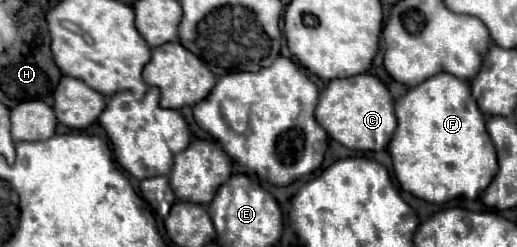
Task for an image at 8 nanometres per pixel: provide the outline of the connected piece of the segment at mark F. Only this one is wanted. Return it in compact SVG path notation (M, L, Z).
M448 73L426 79L424 83L408 89L408 93L396 101L396 119L398 127L388 145L388 151L394 163L394 175L404 191L418 199L442 205L456 197L476 199L482 189L486 189L490 177L494 177L494 169L498 169L498 163L494 157L494 145L484 127L484 115L480 113L470 93L468 81L450 77Z

